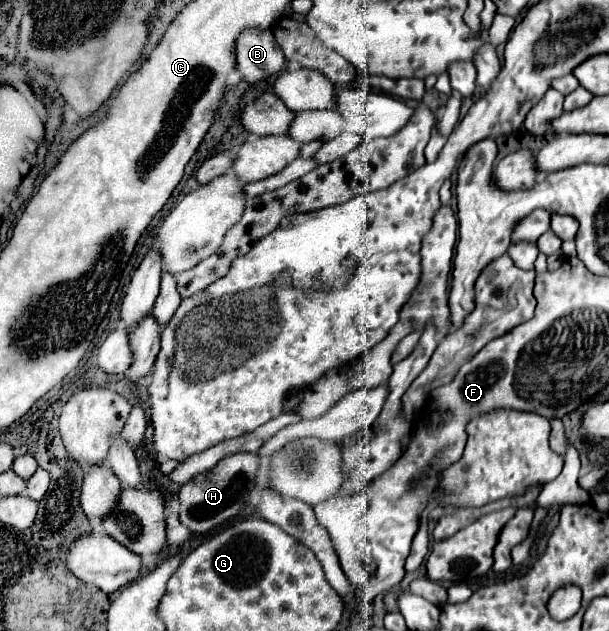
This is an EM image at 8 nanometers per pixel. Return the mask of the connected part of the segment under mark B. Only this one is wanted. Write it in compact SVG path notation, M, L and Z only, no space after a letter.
M244 29L234 43L236 69L248 81L262 81L284 69L286 59L278 43L274 41L272 29Z

